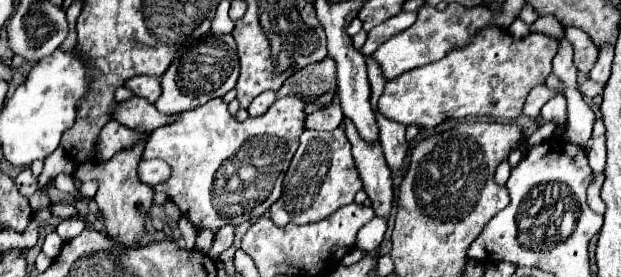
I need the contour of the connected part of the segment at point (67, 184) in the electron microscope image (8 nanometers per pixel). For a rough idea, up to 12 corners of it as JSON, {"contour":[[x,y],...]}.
{"contour":[[60,173],[53,185],[76,199],[82,197],[75,186],[73,175]]}

